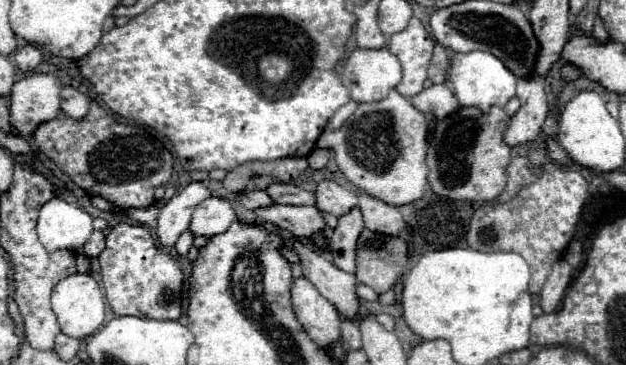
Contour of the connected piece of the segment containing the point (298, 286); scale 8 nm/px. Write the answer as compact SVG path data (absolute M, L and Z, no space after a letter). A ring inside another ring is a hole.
M295 279L291 289L291 301L299 323L319 347L323 347L323 343L339 343L341 317L337 309L319 295L309 279Z

